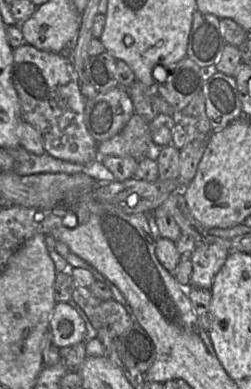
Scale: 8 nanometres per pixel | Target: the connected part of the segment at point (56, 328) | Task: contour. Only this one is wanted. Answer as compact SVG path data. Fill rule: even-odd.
M57 302L53 309L50 330L57 347L69 347L85 341L86 326L75 308L67 302Z

